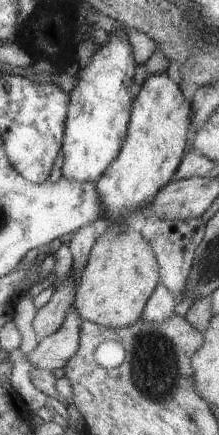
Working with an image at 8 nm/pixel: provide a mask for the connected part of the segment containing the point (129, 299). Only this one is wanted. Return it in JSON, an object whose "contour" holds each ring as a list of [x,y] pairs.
{"contour":[[[126,222],[110,225],[96,240],[89,260],[75,290],[75,310],[83,321],[89,321],[105,328],[124,329],[138,323],[145,305],[159,286],[159,265],[149,243]]]}

